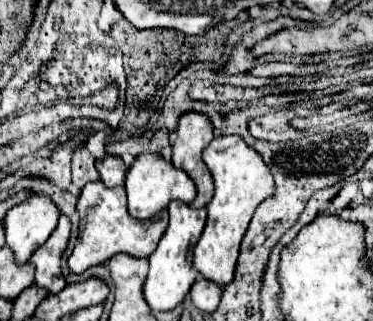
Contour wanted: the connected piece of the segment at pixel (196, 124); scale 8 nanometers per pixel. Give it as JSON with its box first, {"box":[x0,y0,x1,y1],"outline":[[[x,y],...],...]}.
{"box":[172,112,212,208],"outline":[[[186,112],[180,116],[176,140],[172,144],[172,164],[184,170],[196,184],[198,196],[190,204],[194,208],[206,206],[212,198],[212,178],[202,162],[202,150],[206,144],[210,144],[212,138],[212,124],[206,114]]]}

